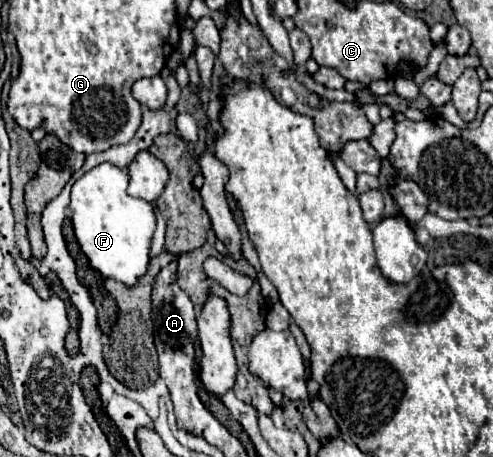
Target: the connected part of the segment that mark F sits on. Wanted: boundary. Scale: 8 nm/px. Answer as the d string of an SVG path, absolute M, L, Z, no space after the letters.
M100 163L72 185L72 225L90 267L106 279L134 287L146 273L150 241L156 229L154 207L126 193L128 173L110 163Z

